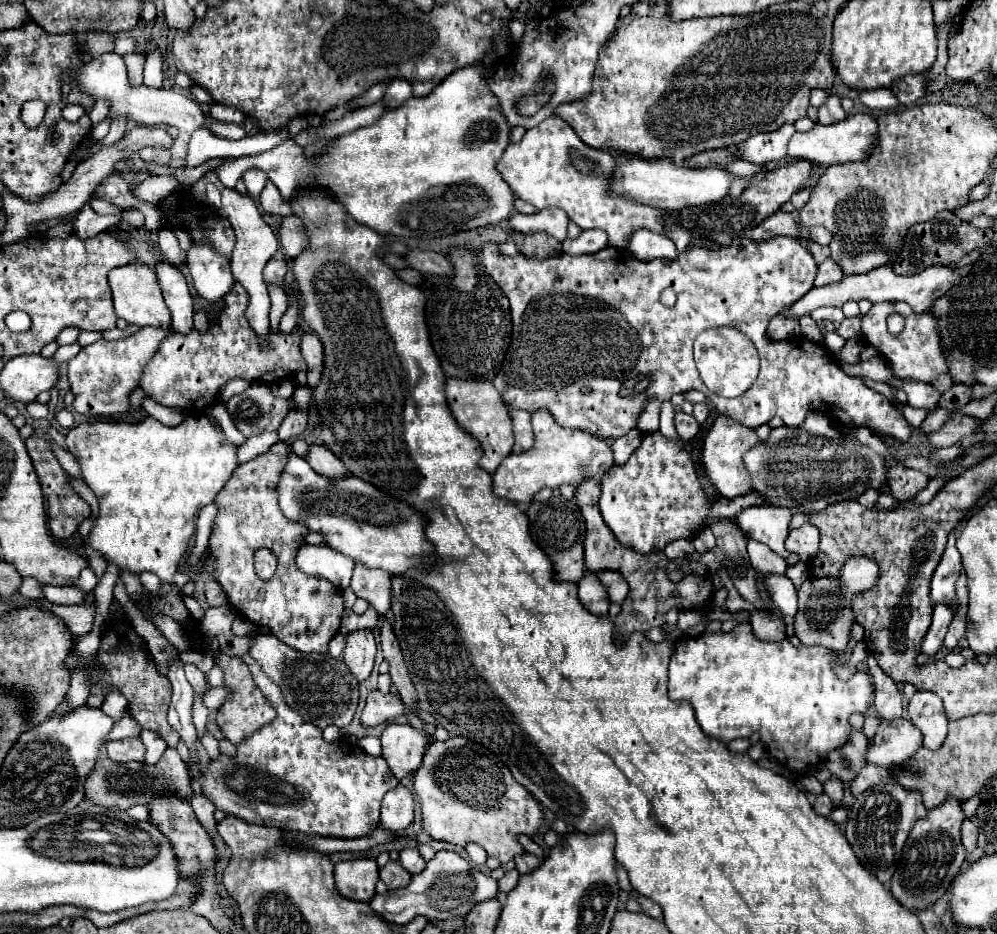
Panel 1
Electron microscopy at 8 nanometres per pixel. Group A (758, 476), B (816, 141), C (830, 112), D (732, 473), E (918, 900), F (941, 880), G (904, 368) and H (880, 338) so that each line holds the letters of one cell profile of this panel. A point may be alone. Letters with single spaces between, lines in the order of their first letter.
A
B
C
D
E F
G H

